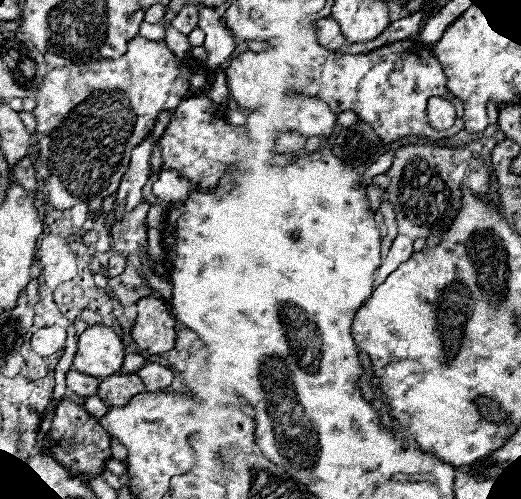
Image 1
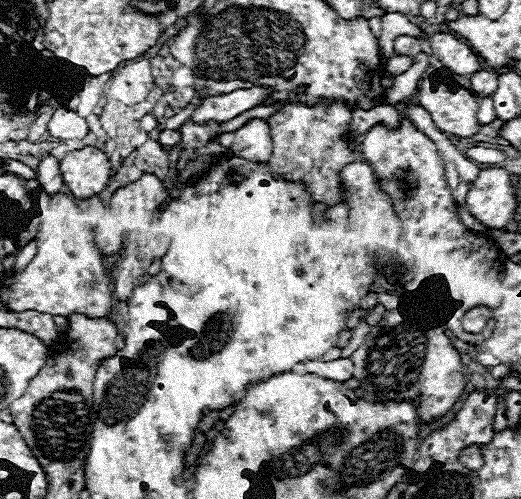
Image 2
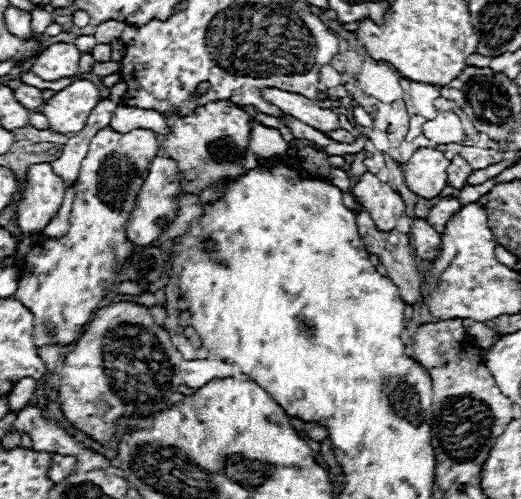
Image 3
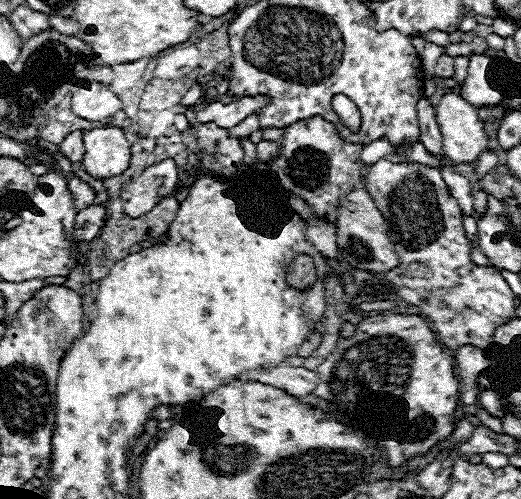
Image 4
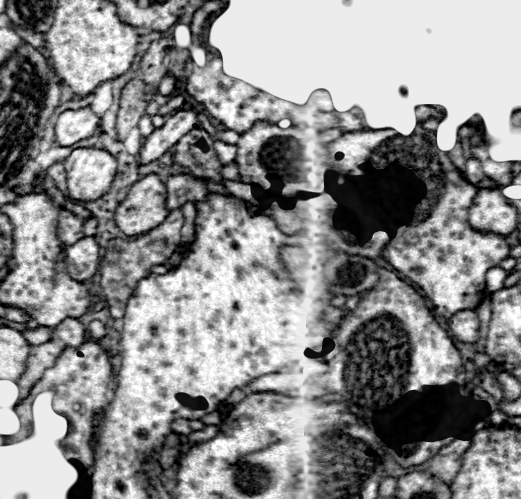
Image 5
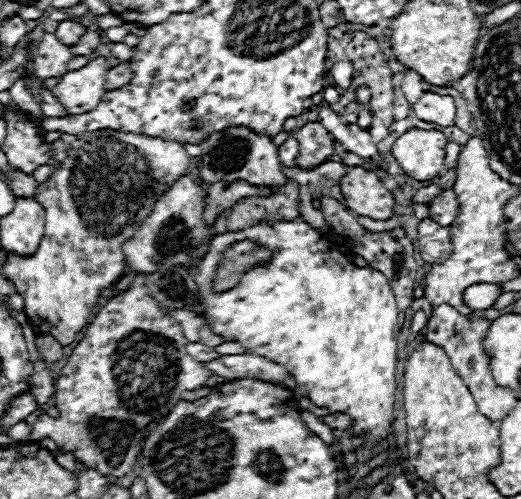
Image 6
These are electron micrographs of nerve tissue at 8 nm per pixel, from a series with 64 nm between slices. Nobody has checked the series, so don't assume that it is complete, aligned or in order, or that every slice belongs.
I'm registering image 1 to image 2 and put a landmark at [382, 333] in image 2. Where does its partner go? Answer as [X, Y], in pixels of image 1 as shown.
[395, 195]

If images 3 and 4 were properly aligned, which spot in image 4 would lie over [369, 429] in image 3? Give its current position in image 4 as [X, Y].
[115, 407]

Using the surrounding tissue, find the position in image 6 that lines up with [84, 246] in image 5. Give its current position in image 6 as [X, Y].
[428, 229]

